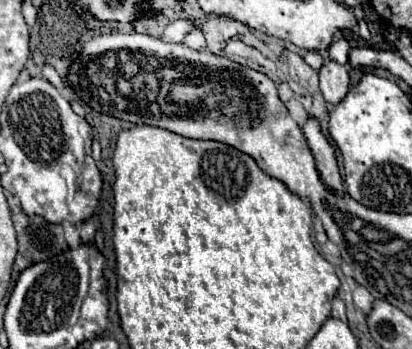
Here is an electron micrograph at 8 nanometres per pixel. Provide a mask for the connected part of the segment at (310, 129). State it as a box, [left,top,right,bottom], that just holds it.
[303,118,343,196]

